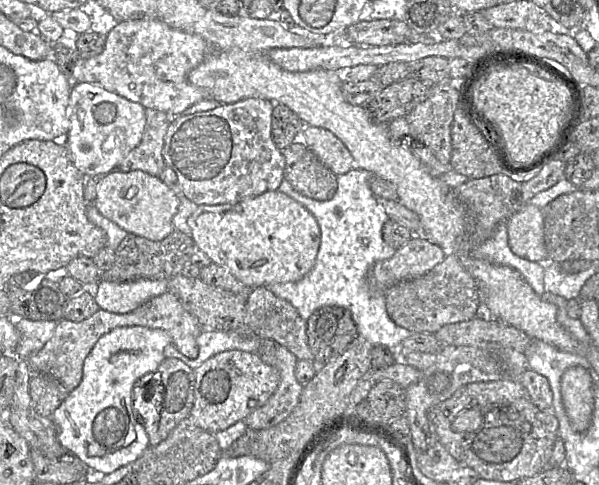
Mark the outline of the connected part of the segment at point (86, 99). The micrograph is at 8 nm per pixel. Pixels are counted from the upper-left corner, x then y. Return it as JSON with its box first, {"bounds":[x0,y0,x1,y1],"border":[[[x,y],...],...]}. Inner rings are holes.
{"bounds":[67,83,146,176],"border":[[[73,83],[69,102],[70,130],[67,137],[67,148],[75,166],[89,176],[103,176],[118,168],[125,156],[139,145],[146,124],[146,108],[130,101],[103,87],[87,83]],[[108,102],[114,112],[105,122],[98,122],[94,115],[94,107]]]}

